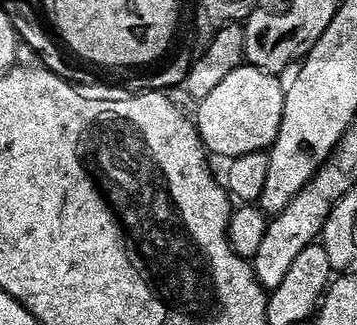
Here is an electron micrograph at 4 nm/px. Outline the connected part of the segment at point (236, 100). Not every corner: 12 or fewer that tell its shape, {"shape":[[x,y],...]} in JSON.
{"shape":[[245,63],[198,102],[203,146],[223,159],[269,150],[283,82]]}

